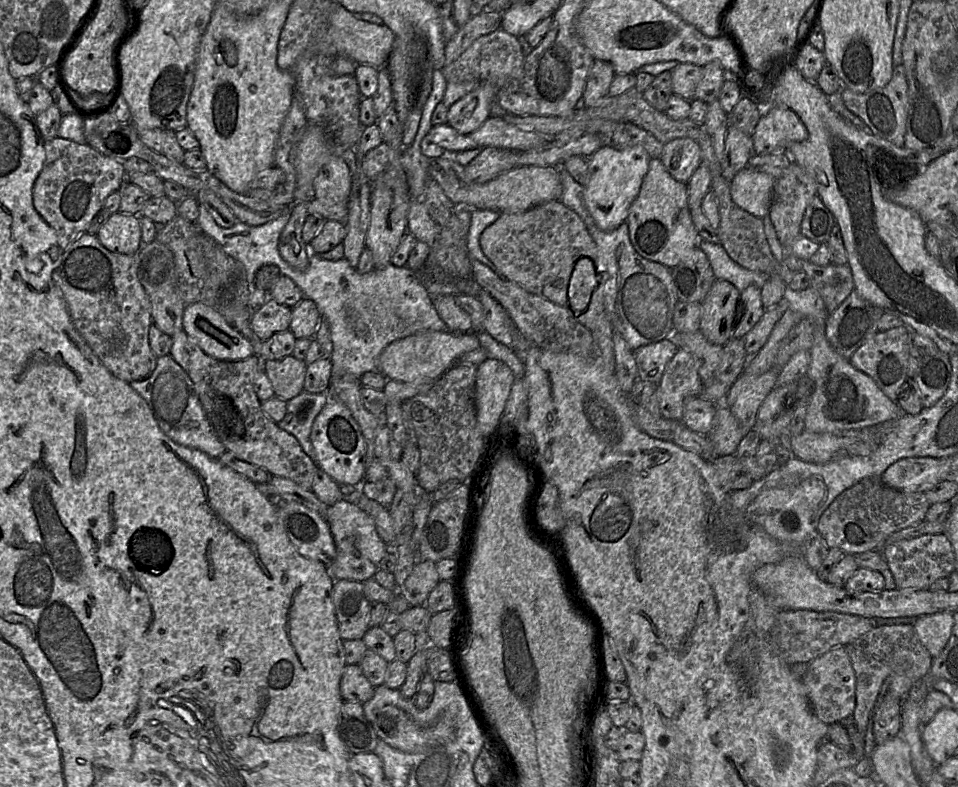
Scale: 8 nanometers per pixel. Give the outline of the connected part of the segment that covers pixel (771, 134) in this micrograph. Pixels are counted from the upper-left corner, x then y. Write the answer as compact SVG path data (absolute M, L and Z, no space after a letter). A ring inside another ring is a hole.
M776 106L763 113L751 137L753 153L766 155L785 151L790 142L806 140L808 131L793 110Z

